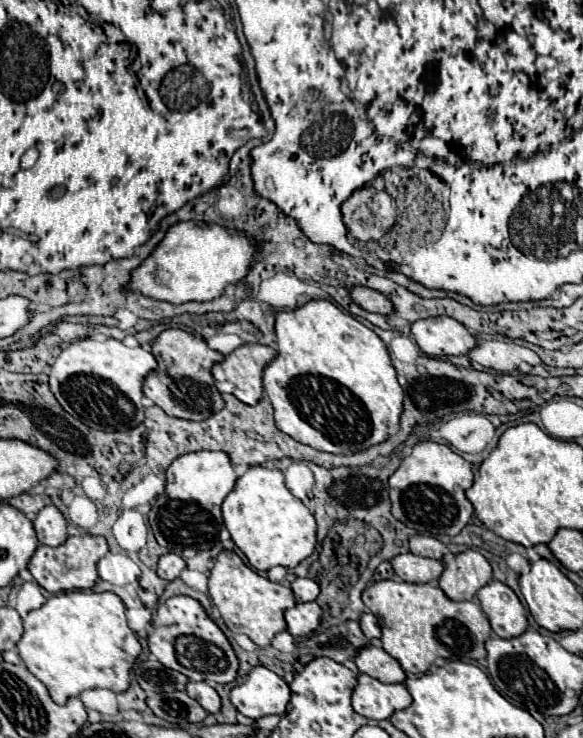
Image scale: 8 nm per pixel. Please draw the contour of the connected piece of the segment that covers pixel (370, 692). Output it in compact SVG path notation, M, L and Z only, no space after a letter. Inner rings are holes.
M366 674L358 676L352 692L352 708L366 718L386 720L396 710L406 708L412 702L410 692L404 684L384 684Z

